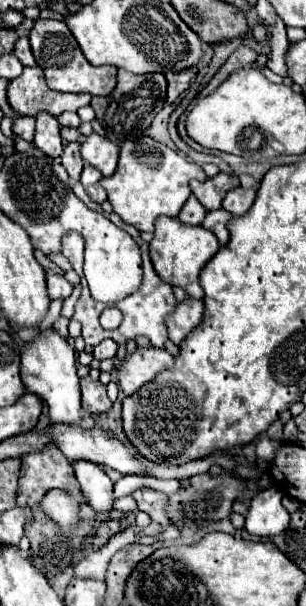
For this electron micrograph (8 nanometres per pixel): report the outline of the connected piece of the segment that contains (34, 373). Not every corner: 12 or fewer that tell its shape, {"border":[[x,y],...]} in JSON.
{"border":[[55,327],[23,347],[21,379],[51,423],[81,421],[75,349]]}

